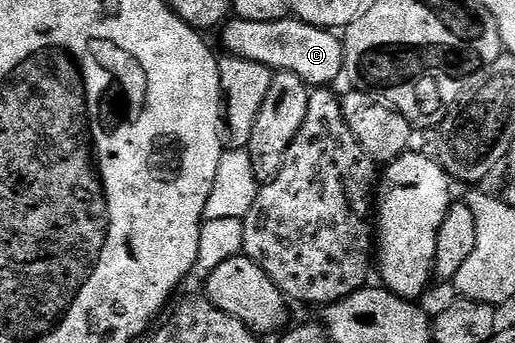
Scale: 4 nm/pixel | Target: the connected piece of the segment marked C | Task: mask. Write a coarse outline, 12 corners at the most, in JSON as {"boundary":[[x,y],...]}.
{"boundary":[[295,17],[231,18],[229,54],[330,85],[344,65],[331,30]]}

